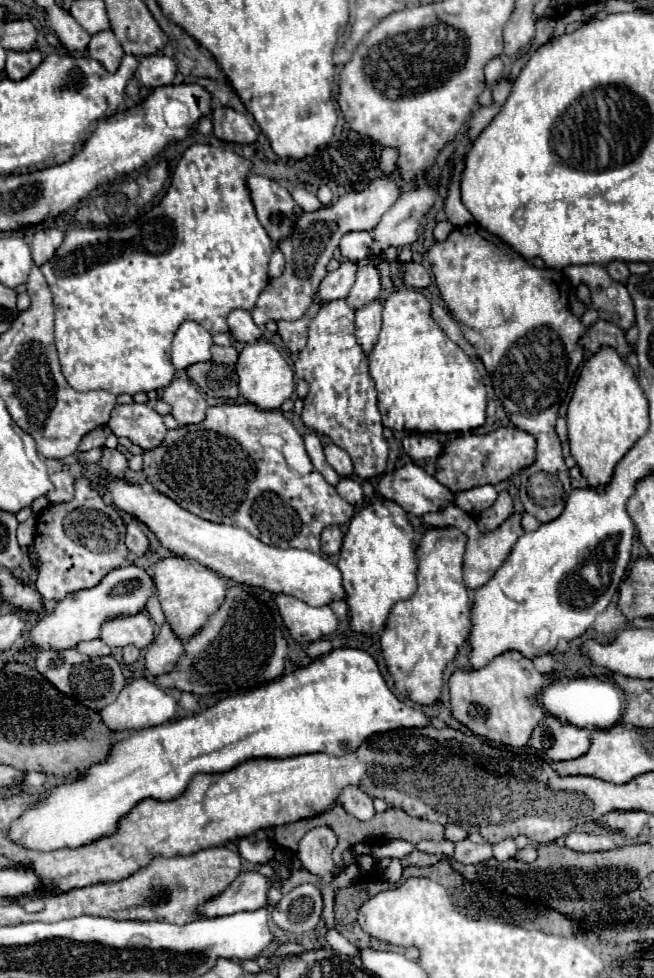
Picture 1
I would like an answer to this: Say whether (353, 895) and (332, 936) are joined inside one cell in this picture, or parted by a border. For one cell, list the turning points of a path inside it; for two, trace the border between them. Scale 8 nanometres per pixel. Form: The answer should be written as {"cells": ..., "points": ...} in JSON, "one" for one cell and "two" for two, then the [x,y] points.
{"cells":"two","points":[[335,929],[340,934],[342,934],[342,936],[344,936],[346,940],[349,940],[352,944],[355,944],[359,949],[361,949]]}

